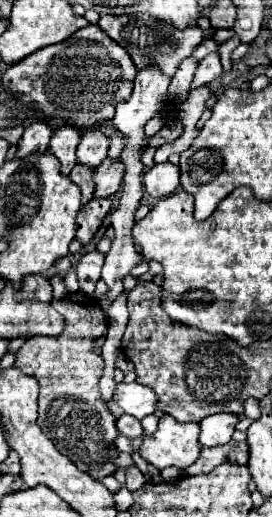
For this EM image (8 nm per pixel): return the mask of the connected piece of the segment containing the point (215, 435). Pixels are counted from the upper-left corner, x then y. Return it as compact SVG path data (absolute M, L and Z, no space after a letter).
M216 413L200 421L200 445L204 447L216 447L230 443L234 427L240 419L230 413Z

